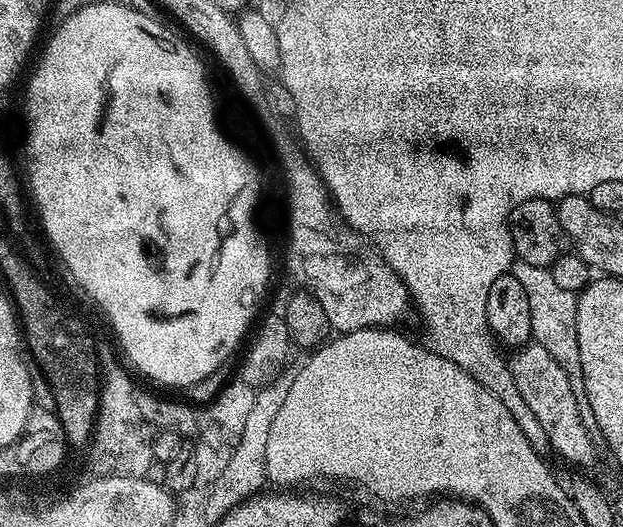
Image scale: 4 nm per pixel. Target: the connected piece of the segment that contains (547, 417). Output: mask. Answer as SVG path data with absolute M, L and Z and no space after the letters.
M534 342L516 349L512 354L514 355L510 355L508 362L510 371L513 372L513 380L549 437L552 451L573 464L591 465L595 460L595 446L583 425L583 408L571 390L565 370L555 362L549 351Z

